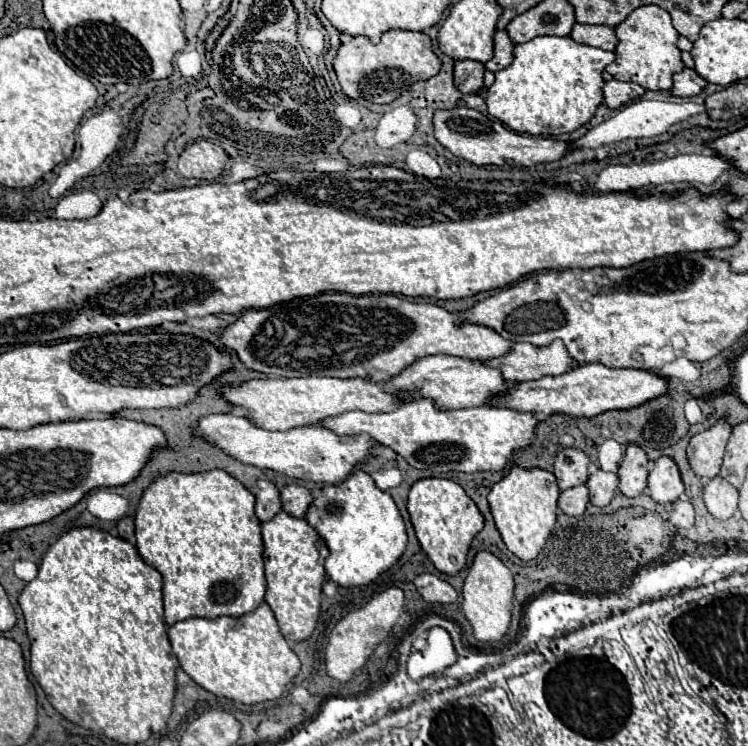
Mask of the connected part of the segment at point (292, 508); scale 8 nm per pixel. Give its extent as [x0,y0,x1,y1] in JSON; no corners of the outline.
[280,483,312,519]

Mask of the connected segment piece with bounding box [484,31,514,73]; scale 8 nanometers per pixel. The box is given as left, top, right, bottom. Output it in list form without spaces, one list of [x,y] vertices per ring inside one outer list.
[[[498,31],[494,35],[494,57],[484,65],[488,71],[500,71],[504,67],[508,67],[514,59],[512,55],[512,49],[514,49],[514,43],[510,41],[510,37],[506,35],[506,31]]]

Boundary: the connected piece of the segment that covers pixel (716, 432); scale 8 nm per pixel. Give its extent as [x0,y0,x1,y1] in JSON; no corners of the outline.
[686,419,732,481]

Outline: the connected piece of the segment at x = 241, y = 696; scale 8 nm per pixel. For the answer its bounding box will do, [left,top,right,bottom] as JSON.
[168,603,300,705]

